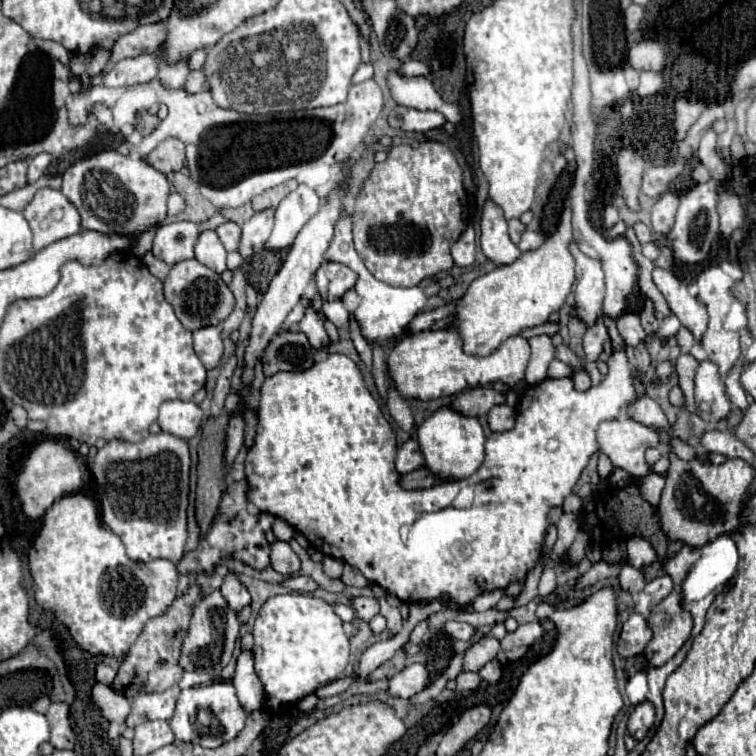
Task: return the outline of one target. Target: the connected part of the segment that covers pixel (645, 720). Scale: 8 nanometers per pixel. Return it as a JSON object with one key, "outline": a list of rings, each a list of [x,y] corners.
{"outline":[[[641,702],[635,706],[635,710],[631,712],[629,716],[629,722],[627,722],[627,730],[629,734],[635,738],[635,740],[641,740],[647,730],[653,726],[653,720],[655,720],[655,710],[653,710],[653,704],[651,702]]]}

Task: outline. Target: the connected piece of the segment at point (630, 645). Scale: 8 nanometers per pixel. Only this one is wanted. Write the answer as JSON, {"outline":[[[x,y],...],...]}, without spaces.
{"outline":[[[633,612],[621,626],[621,634],[619,634],[619,640],[617,640],[617,652],[621,658],[631,658],[631,656],[637,656],[645,650],[647,642],[651,640],[651,630],[647,626],[647,620]]]}

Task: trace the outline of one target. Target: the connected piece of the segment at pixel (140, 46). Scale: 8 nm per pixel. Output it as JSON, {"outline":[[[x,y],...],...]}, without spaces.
{"outline":[[[165,24],[137,26],[137,30],[117,38],[117,42],[111,48],[111,52],[113,52],[111,64],[119,62],[123,58],[139,56],[139,52],[143,52],[143,54],[159,52],[159,44],[165,40],[165,34],[167,34]]]}

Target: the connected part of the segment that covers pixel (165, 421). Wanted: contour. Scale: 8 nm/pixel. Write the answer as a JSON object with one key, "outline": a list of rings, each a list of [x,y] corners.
{"outline":[[[169,400],[163,402],[159,408],[159,426],[163,432],[169,432],[173,436],[179,436],[183,440],[189,440],[197,434],[201,426],[203,410],[195,402],[185,400]]]}

